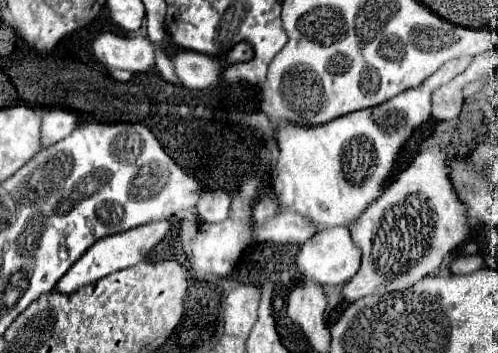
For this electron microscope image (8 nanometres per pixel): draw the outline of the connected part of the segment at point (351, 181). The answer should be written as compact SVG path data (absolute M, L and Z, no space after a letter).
M470 57L452 59L420 87L408 89L378 107L334 119L322 127L282 125L278 129L280 157L272 179L282 209L292 209L312 219L318 223L320 231L336 225L348 227L374 199L380 197L386 179L396 167L402 145L416 127L431 118L432 91L462 73L470 61Z

